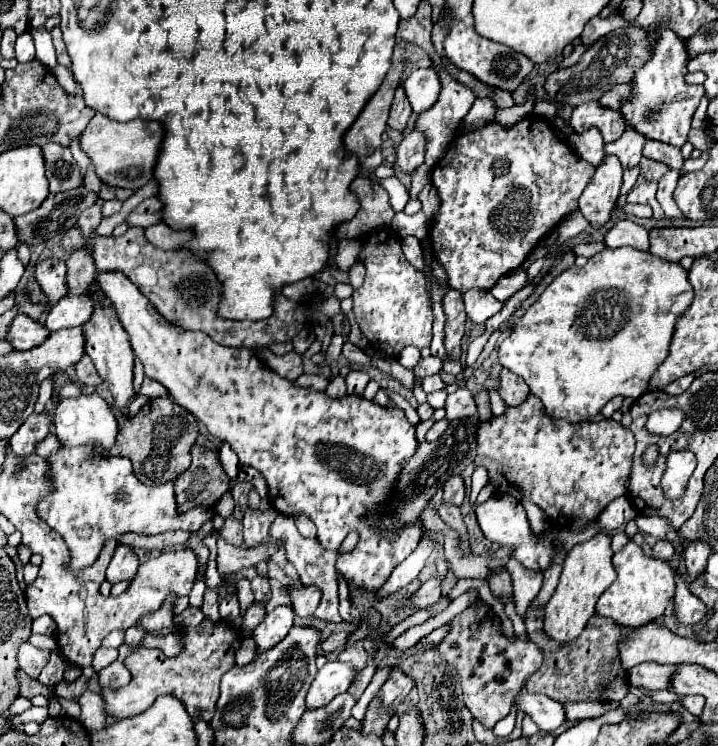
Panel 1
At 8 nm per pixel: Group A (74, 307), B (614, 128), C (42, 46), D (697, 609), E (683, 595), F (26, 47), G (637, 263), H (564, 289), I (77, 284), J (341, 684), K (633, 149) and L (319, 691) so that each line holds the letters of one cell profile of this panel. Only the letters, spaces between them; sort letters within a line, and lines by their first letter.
A
B
C
D E
F
G H
I
J L
K

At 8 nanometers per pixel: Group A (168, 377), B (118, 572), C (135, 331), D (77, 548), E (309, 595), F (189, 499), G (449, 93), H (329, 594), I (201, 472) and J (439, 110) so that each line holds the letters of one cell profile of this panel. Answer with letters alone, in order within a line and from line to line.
A C
B
D
E
F I
G J
H

